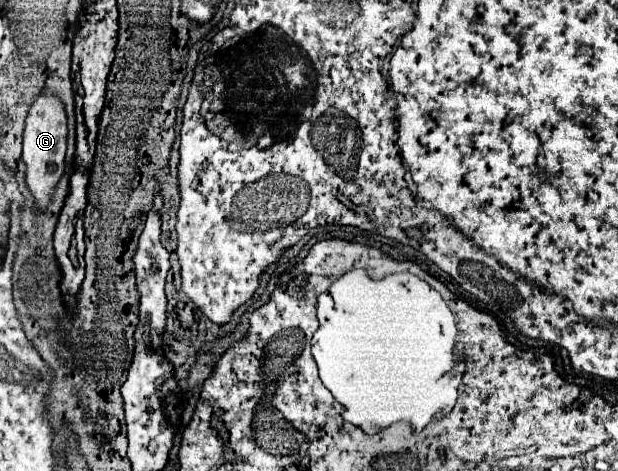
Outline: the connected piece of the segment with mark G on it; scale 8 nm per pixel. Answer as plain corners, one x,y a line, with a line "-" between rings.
42,94
42,96
34,98
34,102
28,110
28,118
26,118
22,158
26,162
26,184
32,190
32,196
34,196
34,202
38,208
48,206
54,186
58,184
60,176
66,170
66,164
64,164
66,134
68,134
66,124
68,124
66,108
64,108
64,102
60,102
60,98
50,96
50,94

